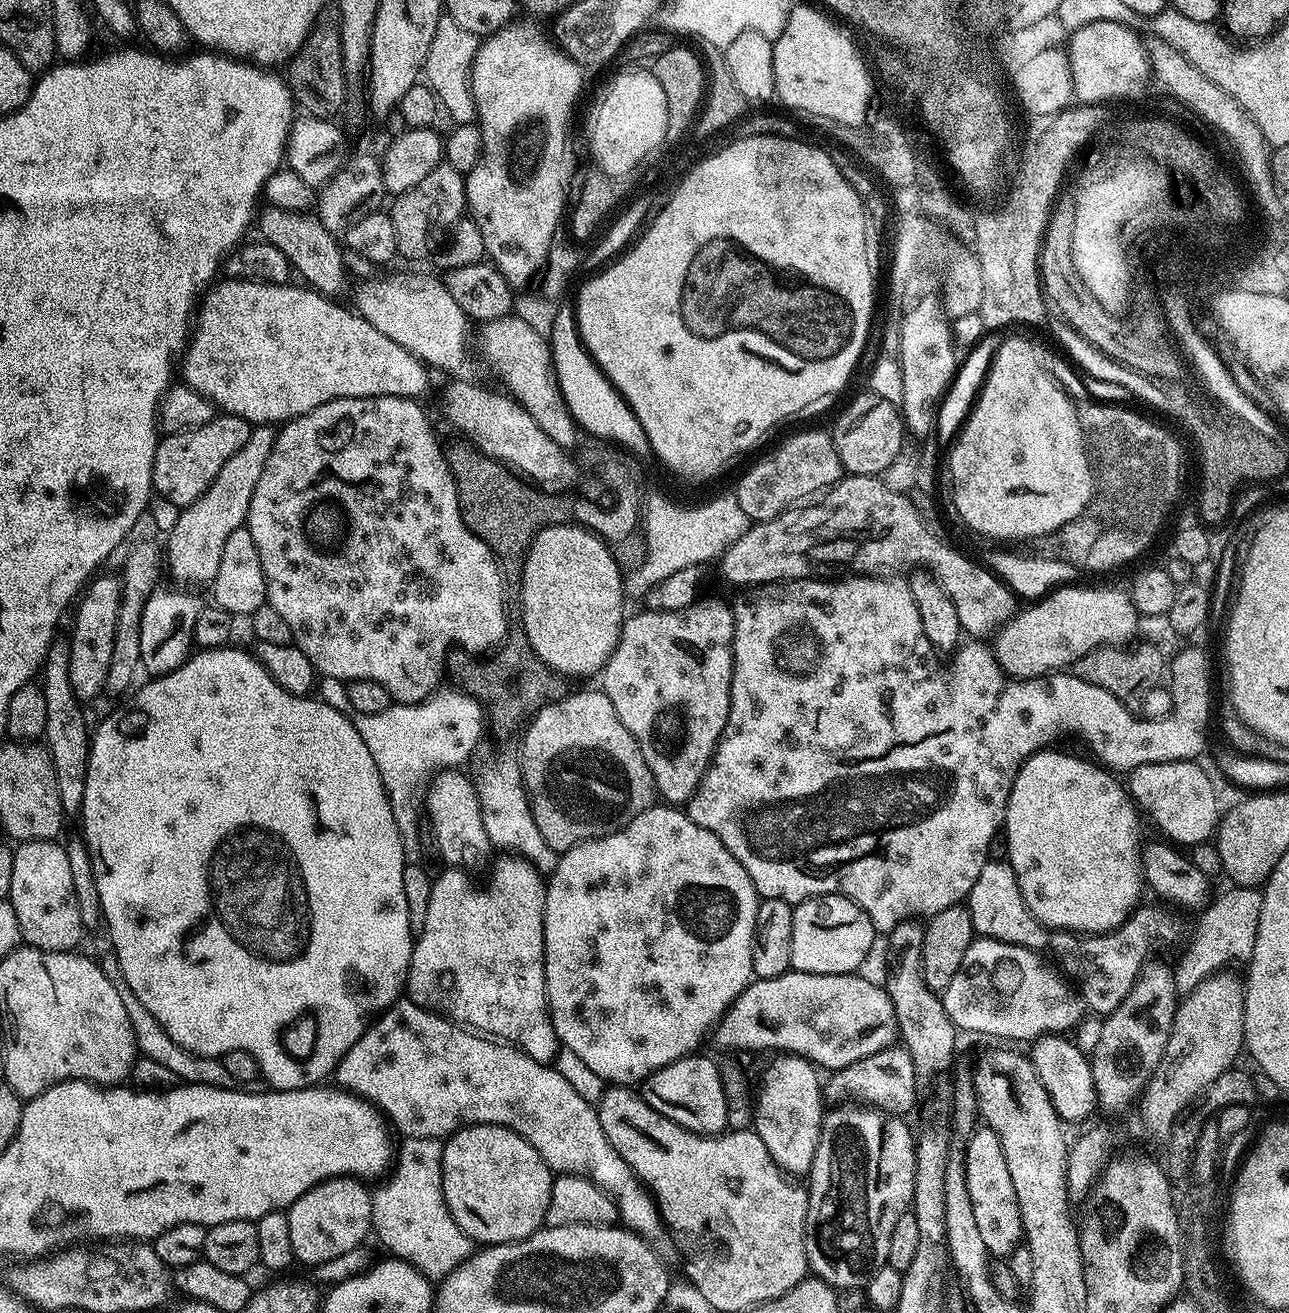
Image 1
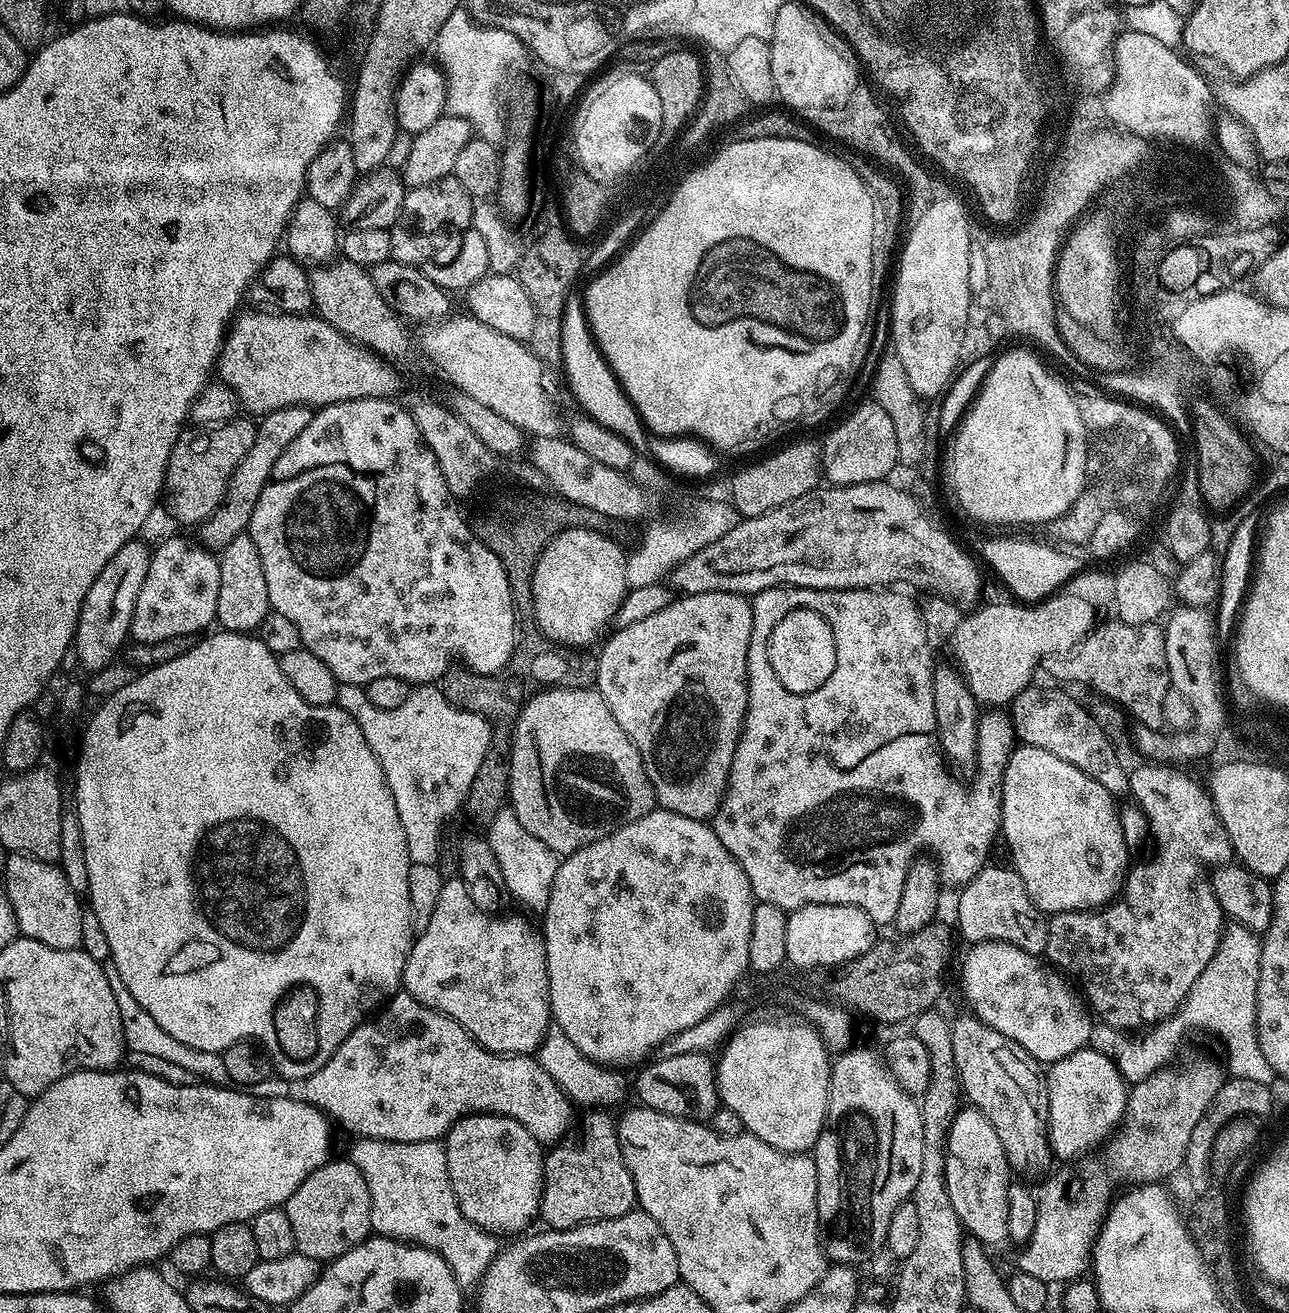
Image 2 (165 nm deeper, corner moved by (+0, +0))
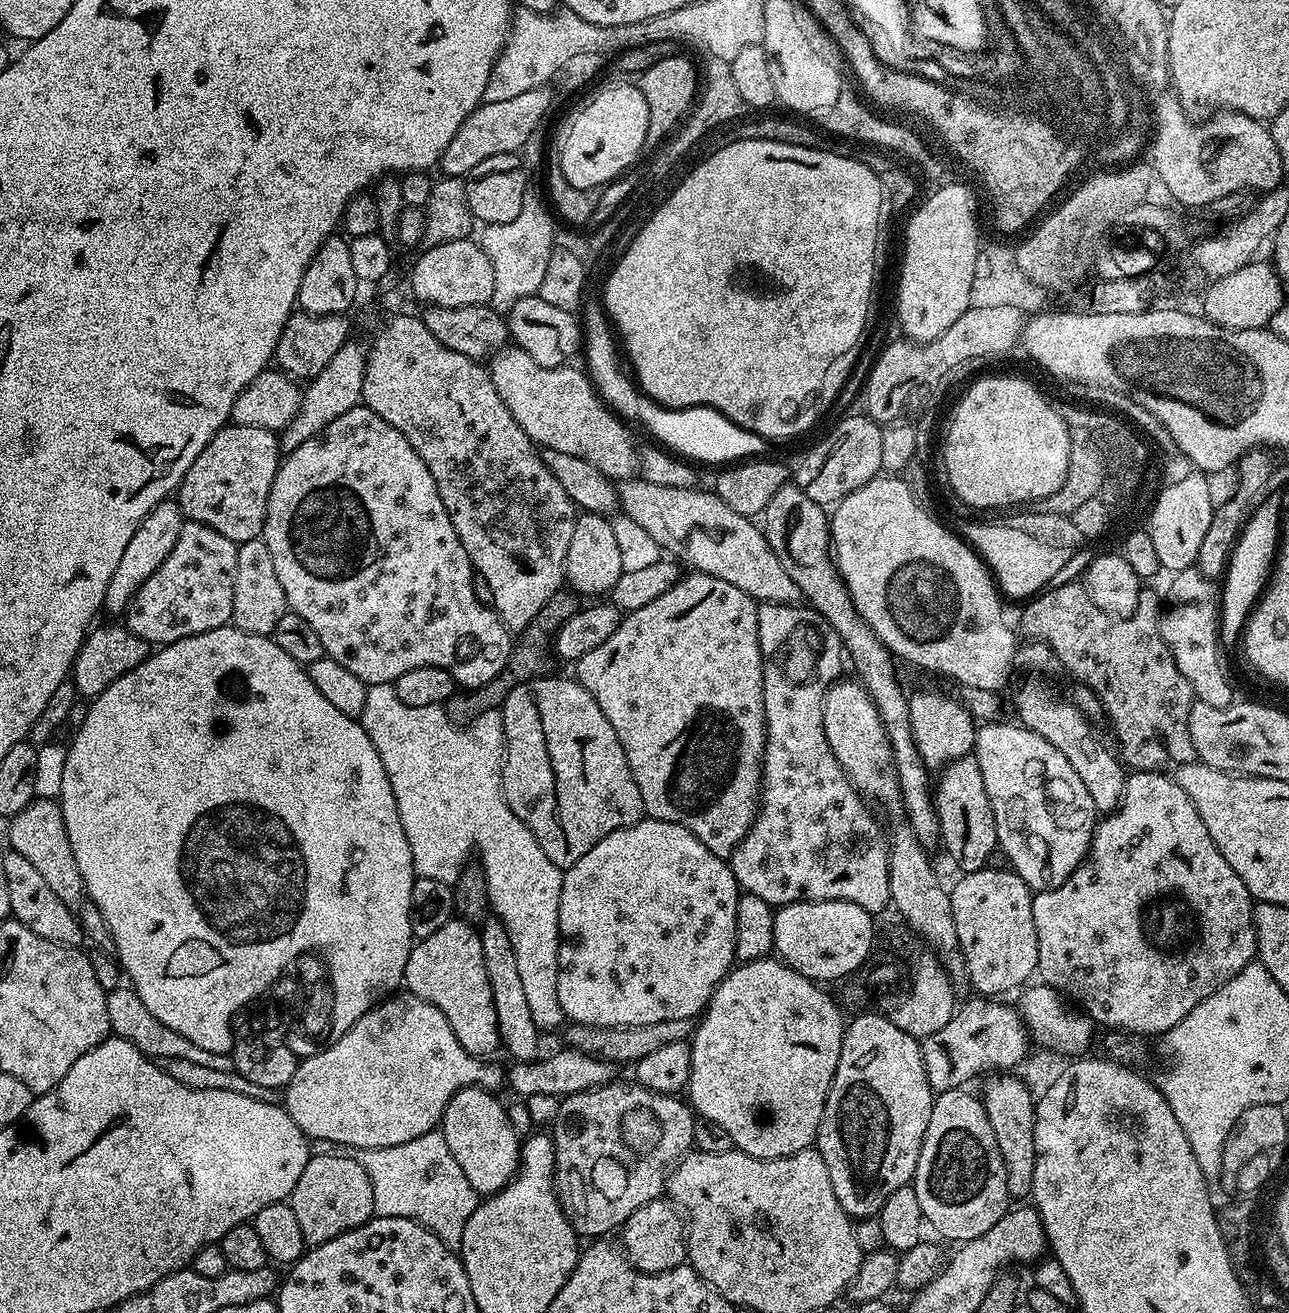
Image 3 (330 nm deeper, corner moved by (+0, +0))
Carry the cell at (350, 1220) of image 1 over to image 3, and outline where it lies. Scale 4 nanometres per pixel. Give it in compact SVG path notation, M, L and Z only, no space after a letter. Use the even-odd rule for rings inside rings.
M309 1155L306 1170L302 1170L298 1186L294 1186L290 1203L308 1246L330 1242L330 1238L338 1238L338 1234L346 1234L374 1216L374 1190L370 1178L358 1162L345 1156Z

